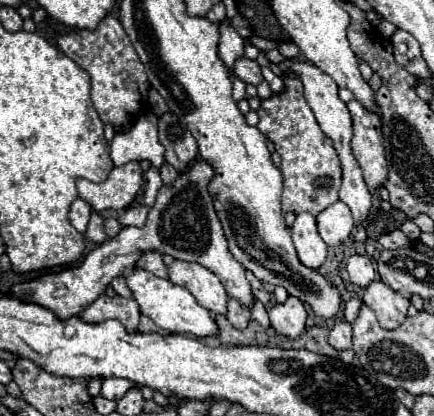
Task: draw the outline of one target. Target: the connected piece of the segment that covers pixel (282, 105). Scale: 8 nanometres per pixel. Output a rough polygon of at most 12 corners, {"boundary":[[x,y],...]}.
{"boundary":[[301,81],[265,99],[257,129],[283,171],[283,215],[339,199],[341,161]]}

